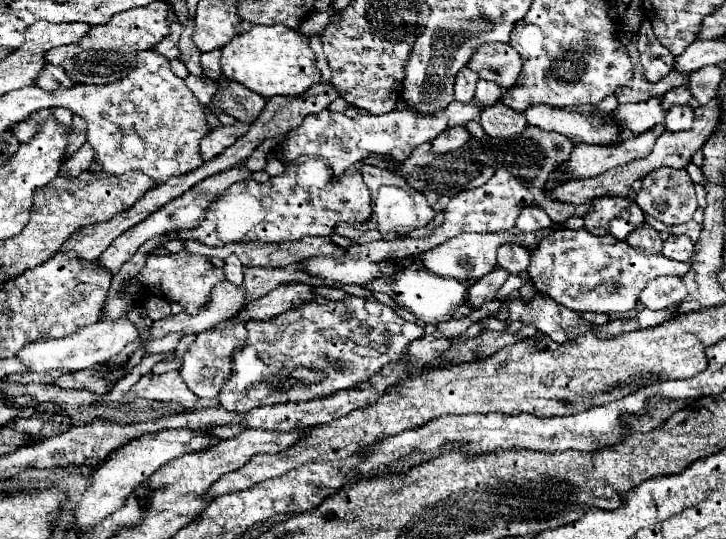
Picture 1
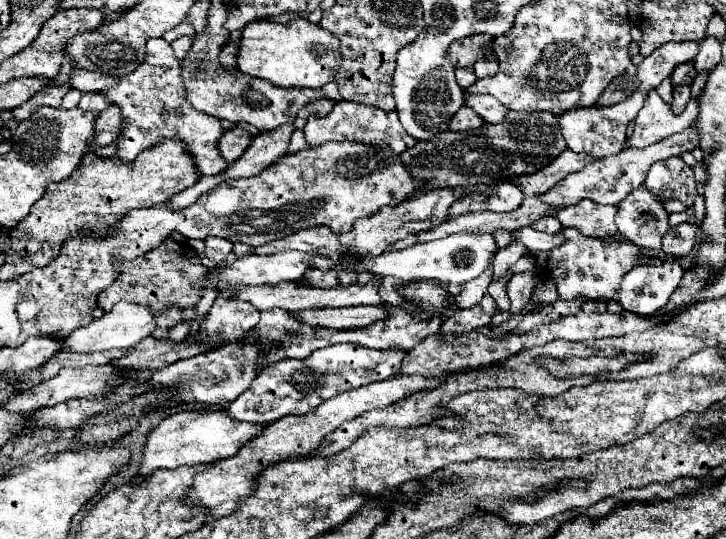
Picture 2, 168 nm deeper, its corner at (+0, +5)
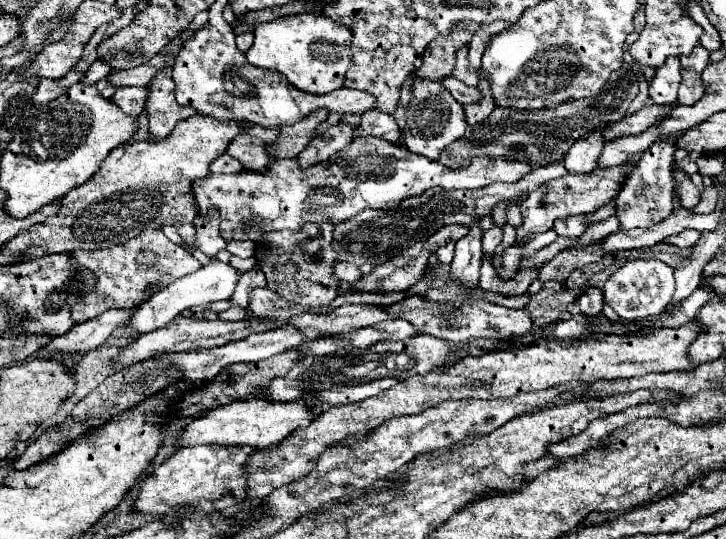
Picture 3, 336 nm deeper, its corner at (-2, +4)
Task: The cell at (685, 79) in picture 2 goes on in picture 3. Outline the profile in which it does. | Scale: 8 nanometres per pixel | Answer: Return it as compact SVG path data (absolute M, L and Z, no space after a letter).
M698 44L698 46L692 50L692 54L684 54L684 56L678 56L678 58L680 58L680 64L682 64L684 68L692 68L692 70L696 70L696 72L702 72L702 70L706 68L706 64L710 62L708 56L710 56L710 52L708 52L704 46Z

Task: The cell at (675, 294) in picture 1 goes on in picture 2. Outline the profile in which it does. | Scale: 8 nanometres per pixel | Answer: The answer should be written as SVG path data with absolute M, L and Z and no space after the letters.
M674 259L654 267L634 267L634 271L622 279L618 303L626 311L652 315L656 309L662 309L668 303L670 295L682 281L682 275L684 269Z

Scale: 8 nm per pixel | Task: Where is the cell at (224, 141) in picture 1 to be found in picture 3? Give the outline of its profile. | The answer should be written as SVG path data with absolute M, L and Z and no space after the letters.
M240 134L238 138L234 138L232 144L228 146L228 154L240 160L246 170L254 170L254 172L266 172L274 160L268 154L266 142L250 134Z

